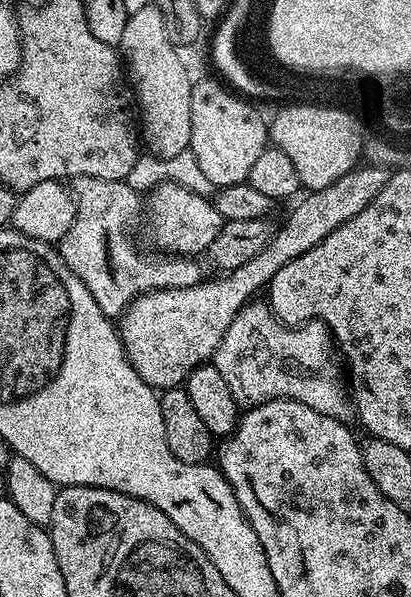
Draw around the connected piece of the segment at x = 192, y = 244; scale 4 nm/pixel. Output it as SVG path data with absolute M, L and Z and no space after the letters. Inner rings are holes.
M165 180L150 189L145 200L145 220L151 223L151 240L159 247L156 249L160 253L188 258L198 257L198 252L199 255L206 253L225 223L208 197L189 190L183 184L174 184L172 180Z

